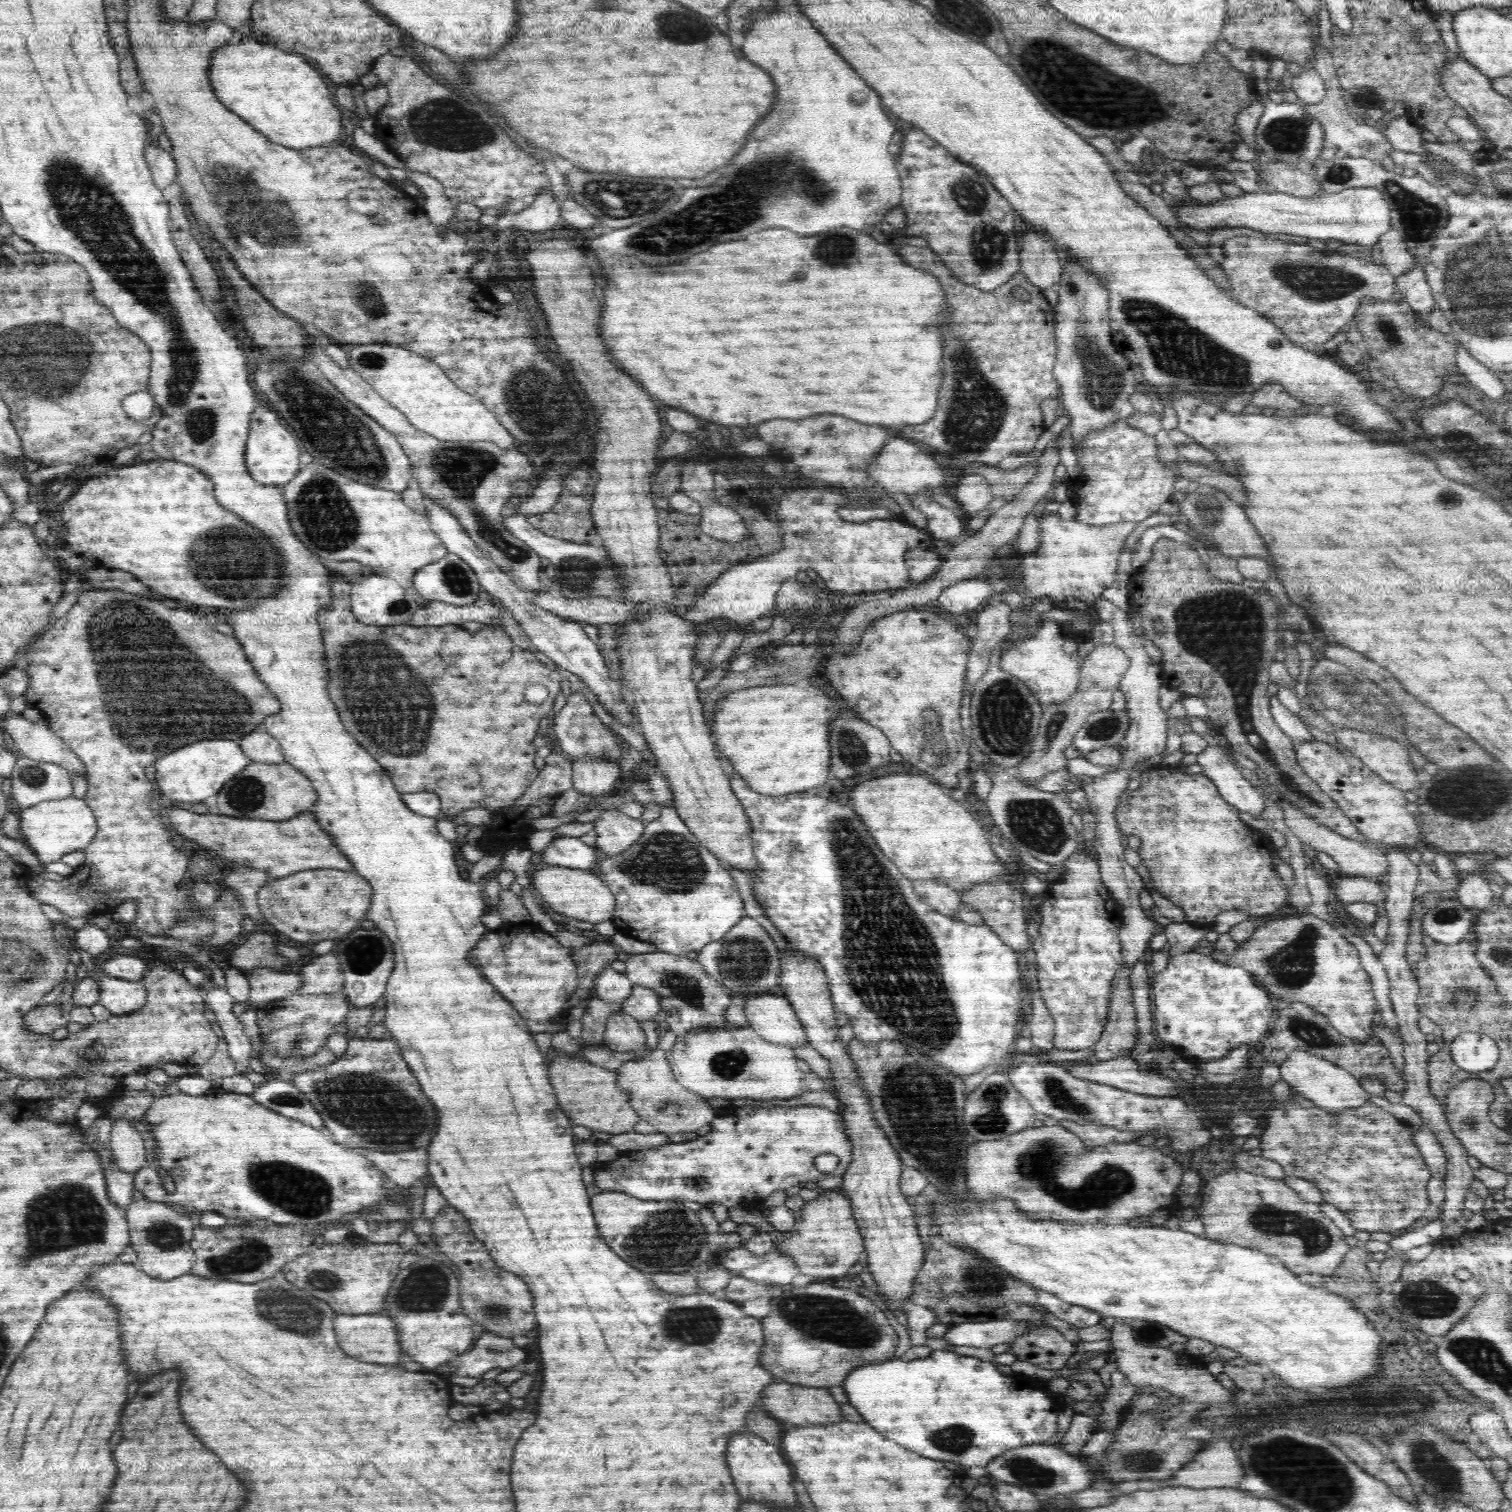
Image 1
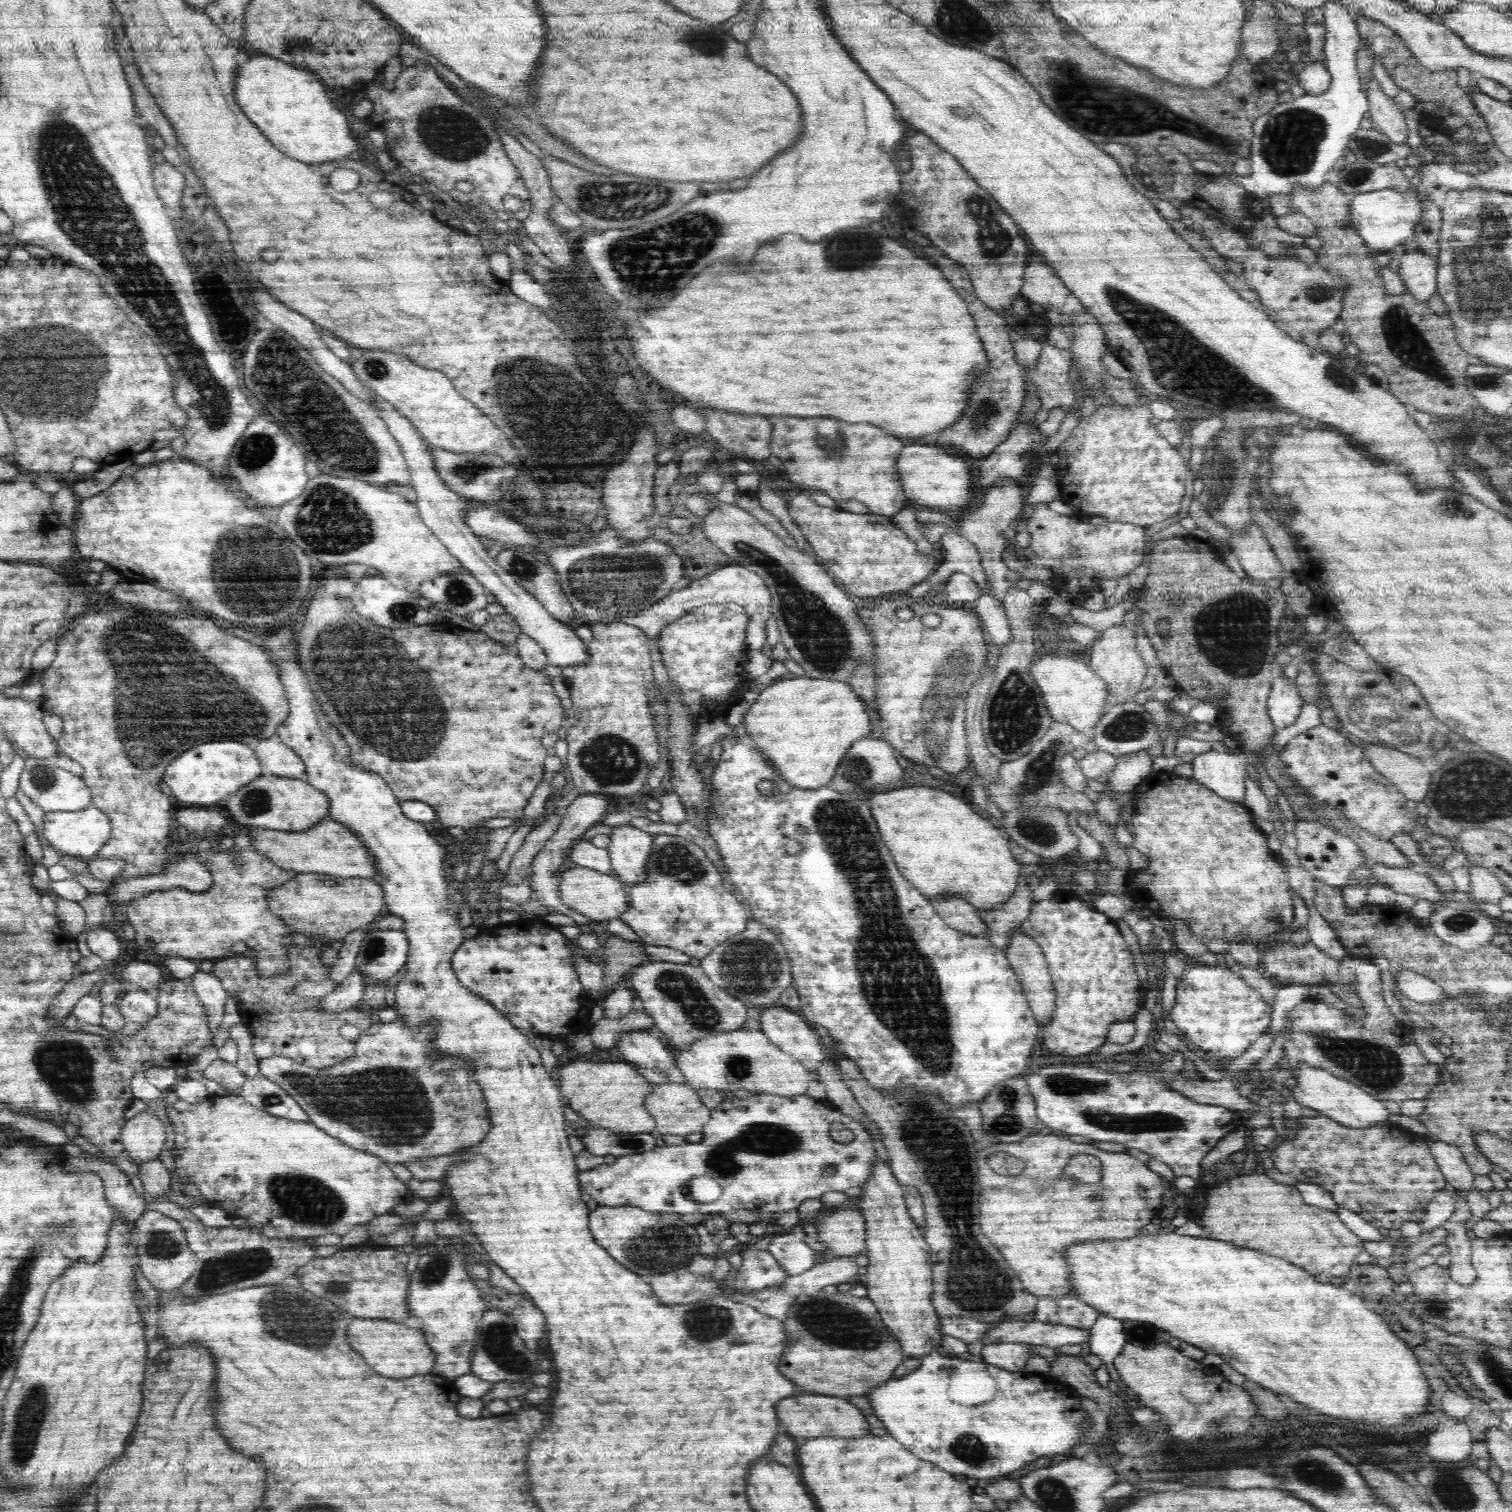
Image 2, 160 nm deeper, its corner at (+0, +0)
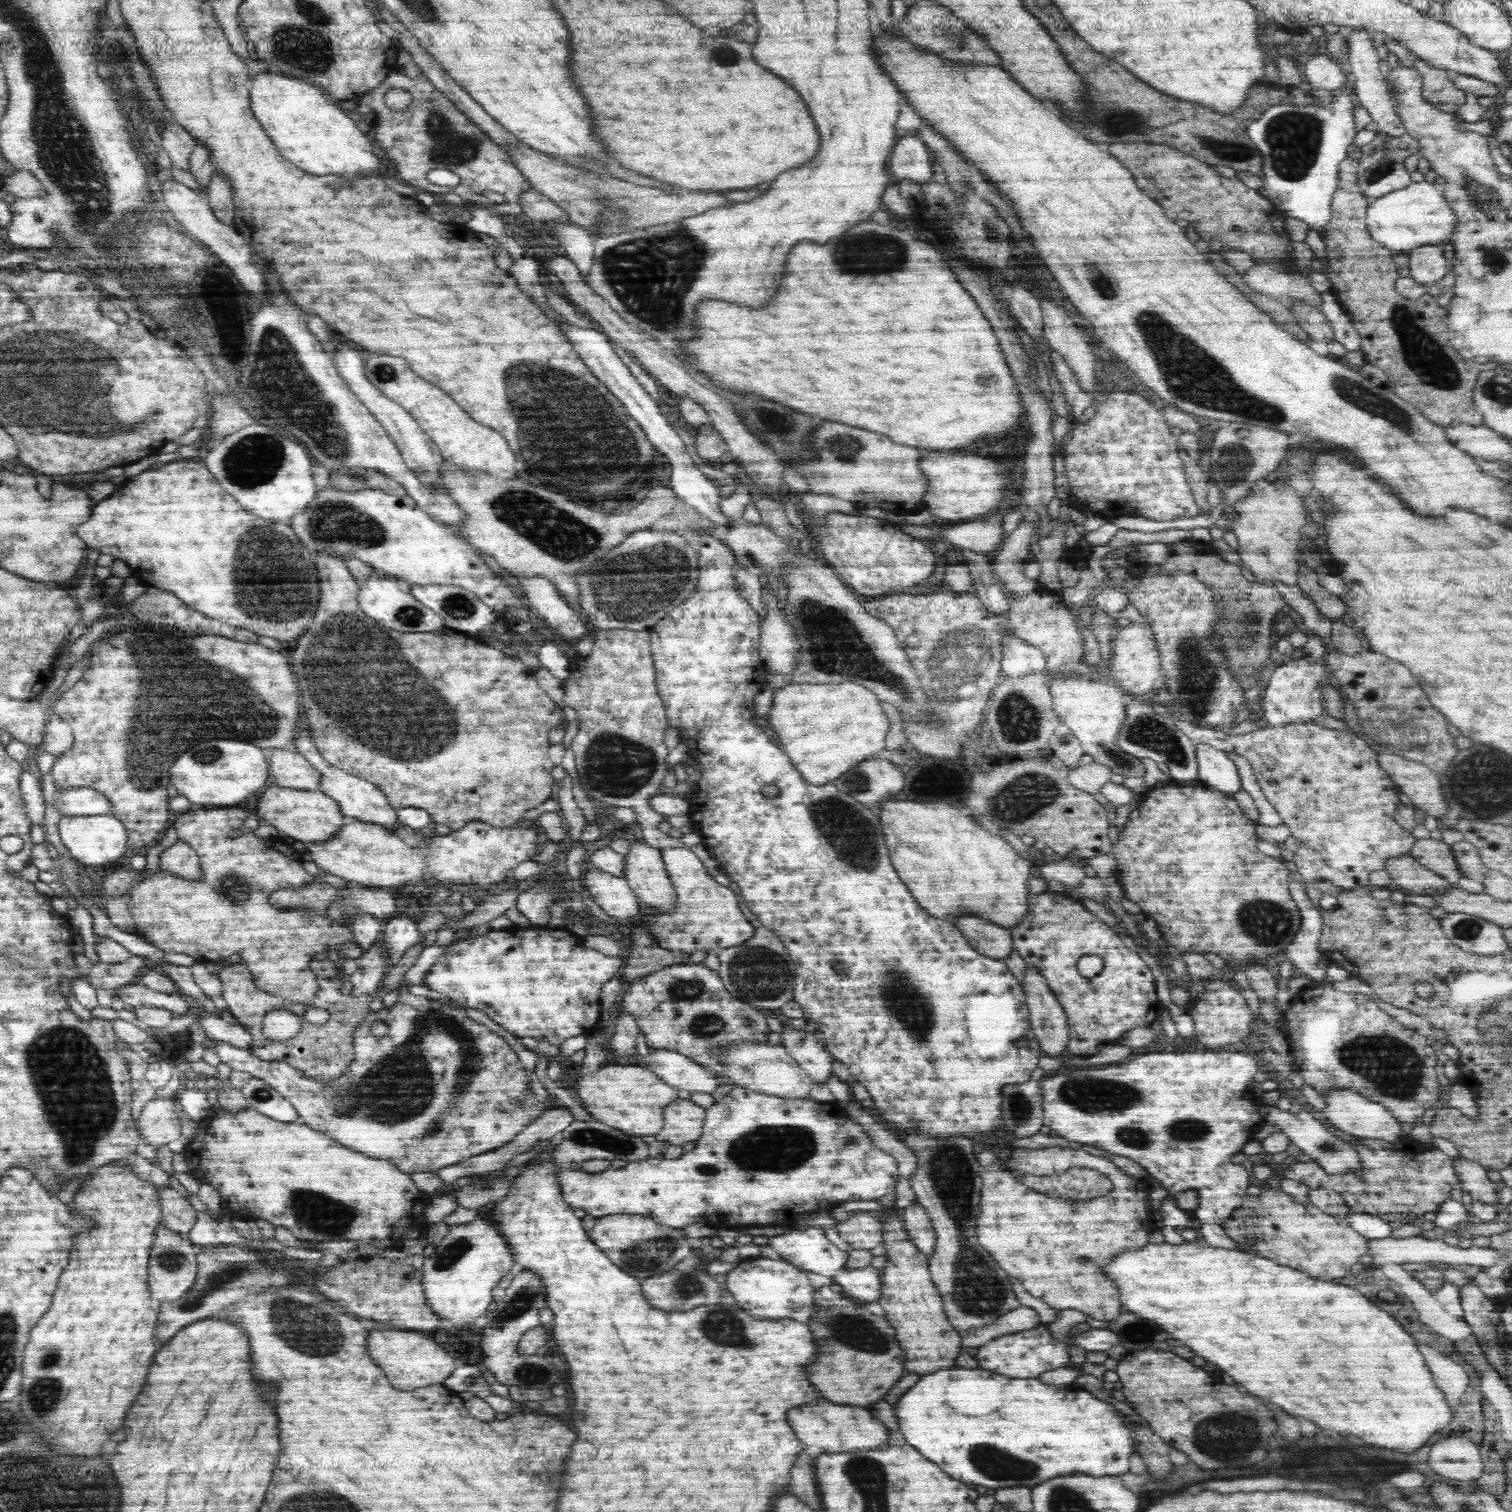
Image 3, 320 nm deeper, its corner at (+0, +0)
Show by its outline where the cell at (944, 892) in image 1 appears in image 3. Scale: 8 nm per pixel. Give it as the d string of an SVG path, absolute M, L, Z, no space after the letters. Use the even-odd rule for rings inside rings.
M961 915L954 925L970 942L972 948L990 958L999 959L1005 963L1006 958L1015 948L1009 929L992 924L979 916Z

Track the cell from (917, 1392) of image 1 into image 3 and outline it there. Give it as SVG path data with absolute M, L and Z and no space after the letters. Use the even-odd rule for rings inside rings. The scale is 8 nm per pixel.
M945 1367L932 1374L920 1375L912 1386L897 1400L896 1416L900 1430L908 1445L918 1448L928 1460L940 1464L940 1468L956 1480L988 1488L1034 1488L1040 1482L1066 1474L1112 1474L1122 1476L1130 1472L1130 1456L1134 1452L1134 1432L1122 1420L1120 1412L1110 1403L1096 1399L1088 1391L1075 1385L1056 1387L1046 1385L1036 1378L1006 1378L991 1370ZM962 1390L994 1390L996 1400L1002 1400L1002 1408L990 1414L966 1414L952 1406L958 1402Z

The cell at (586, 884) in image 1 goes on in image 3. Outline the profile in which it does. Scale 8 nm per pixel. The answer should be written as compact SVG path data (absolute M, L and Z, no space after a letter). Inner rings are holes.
M588 872L584 877L586 892L594 898L602 911L616 919L626 921L628 916L636 916L640 907L639 898L630 888L624 877L617 877L608 872Z

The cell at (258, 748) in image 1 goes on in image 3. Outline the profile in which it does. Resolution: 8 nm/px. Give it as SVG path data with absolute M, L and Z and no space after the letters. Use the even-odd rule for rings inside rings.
M272 748L272 756L267 762L273 784L291 787L292 790L320 790L321 773L298 751Z

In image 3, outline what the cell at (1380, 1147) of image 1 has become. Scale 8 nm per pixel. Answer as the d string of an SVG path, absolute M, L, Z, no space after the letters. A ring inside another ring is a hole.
M1408 1135L1396 1142L1384 1140L1364 1140L1364 1146L1356 1146L1357 1156L1360 1156L1360 1170L1349 1171L1348 1175L1324 1174L1324 1169L1318 1162L1294 1162L1286 1166L1286 1179L1296 1180L1311 1190L1334 1190L1338 1192L1350 1211L1370 1213L1384 1218L1384 1221L1419 1222L1430 1217L1436 1210L1450 1199L1454 1189L1463 1189L1457 1172L1452 1168L1452 1159L1432 1145L1423 1145L1412 1140Z

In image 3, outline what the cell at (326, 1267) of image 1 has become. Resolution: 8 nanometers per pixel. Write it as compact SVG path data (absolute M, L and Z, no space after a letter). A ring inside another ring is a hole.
M366 1256L362 1257L356 1264L344 1264L338 1268L332 1268L330 1272L322 1274L316 1278L316 1286L318 1291L322 1292L329 1300L342 1300L344 1306L342 1311L352 1316L362 1316L364 1319L378 1320L386 1326L393 1326L396 1329L408 1331L424 1331L433 1333L436 1330L443 1328L440 1326L442 1321L436 1316L430 1308L428 1301L424 1298L424 1286L422 1286L421 1271L415 1269L407 1263L393 1263L382 1257Z

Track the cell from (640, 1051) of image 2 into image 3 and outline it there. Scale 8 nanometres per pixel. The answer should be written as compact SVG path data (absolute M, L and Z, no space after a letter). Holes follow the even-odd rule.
M664 1048L650 1049L650 1054L644 1058L650 1071L675 1089L688 1092L708 1092L712 1094L723 1082L701 1064L691 1058Z

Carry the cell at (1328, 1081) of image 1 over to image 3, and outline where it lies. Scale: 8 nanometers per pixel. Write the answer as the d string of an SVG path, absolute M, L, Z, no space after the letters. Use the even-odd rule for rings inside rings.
M1333 1085L1322 1090L1322 1095L1327 1102L1327 1107L1323 1111L1326 1123L1330 1127L1335 1127L1360 1138L1377 1138L1386 1142L1396 1142L1396 1140L1406 1136L1400 1122L1392 1116L1389 1110L1377 1102L1372 1102L1372 1099L1364 1098L1363 1095L1354 1090Z

